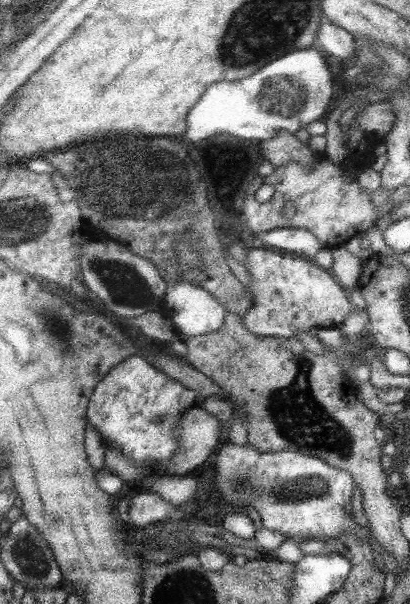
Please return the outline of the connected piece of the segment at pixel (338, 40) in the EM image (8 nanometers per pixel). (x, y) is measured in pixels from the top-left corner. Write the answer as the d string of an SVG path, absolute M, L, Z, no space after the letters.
M321 21L316 37L318 50L336 57L338 61L346 62L348 58L360 55L355 45L355 39L343 29L332 25L328 21Z

